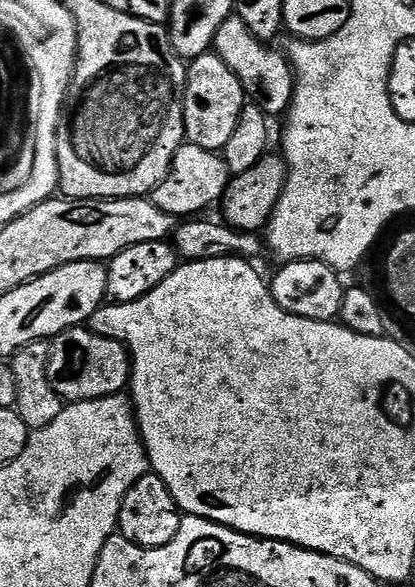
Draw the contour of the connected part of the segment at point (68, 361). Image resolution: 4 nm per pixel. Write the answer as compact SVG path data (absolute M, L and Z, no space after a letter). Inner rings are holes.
M79 326L64 330L53 337L50 344L48 378L63 401L95 400L125 393L130 383L131 371L130 353L126 345L113 336L91 332L89 327Z

